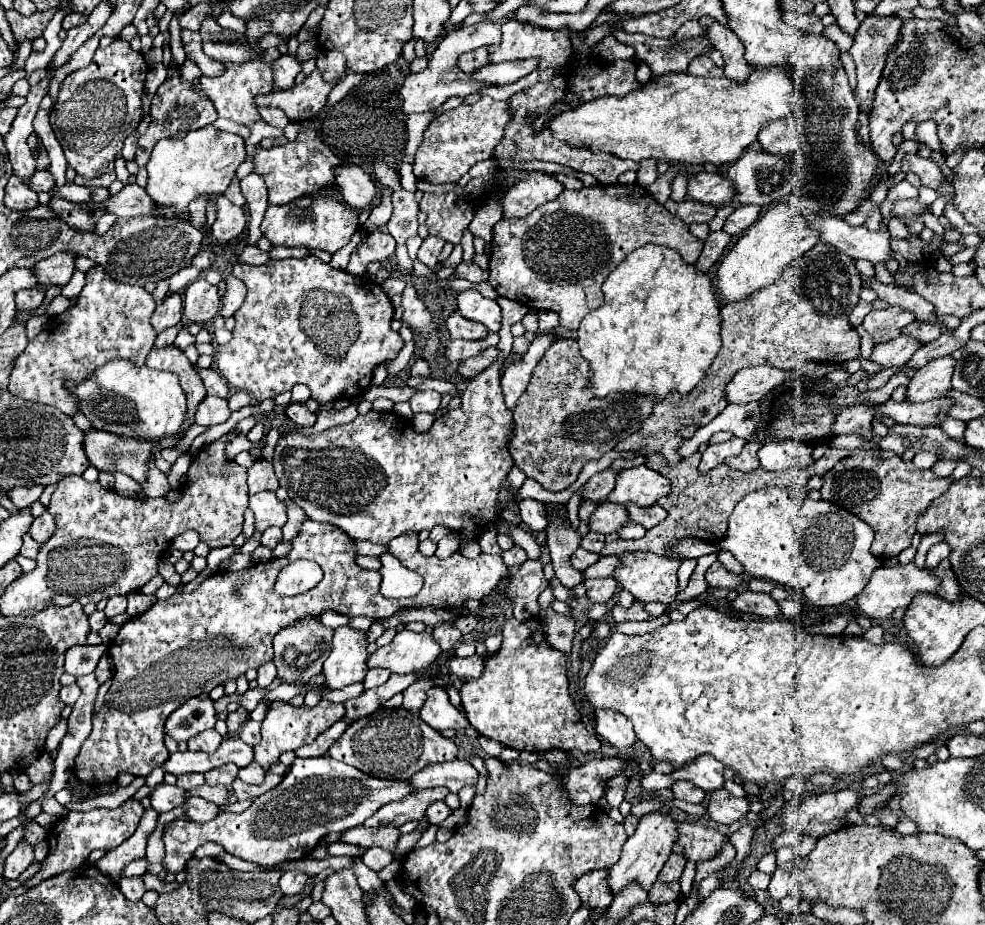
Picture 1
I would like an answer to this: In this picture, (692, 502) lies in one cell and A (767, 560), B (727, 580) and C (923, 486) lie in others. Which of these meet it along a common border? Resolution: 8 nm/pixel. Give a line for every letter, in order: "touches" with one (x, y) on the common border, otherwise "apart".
A: touches (743, 498)
B: apart
C: touches (838, 462)

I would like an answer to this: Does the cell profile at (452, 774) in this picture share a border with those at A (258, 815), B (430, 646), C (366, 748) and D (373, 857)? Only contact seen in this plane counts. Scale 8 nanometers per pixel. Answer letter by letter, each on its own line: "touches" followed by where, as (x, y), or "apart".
A: touches (410, 785)
B: apart
C: touches (430, 765)
D: apart

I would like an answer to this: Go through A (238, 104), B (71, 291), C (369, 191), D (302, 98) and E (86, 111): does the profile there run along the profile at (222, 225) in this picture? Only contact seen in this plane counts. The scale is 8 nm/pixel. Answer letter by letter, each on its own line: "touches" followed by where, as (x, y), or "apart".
A: apart
B: apart
C: apart
D: apart
E: apart

